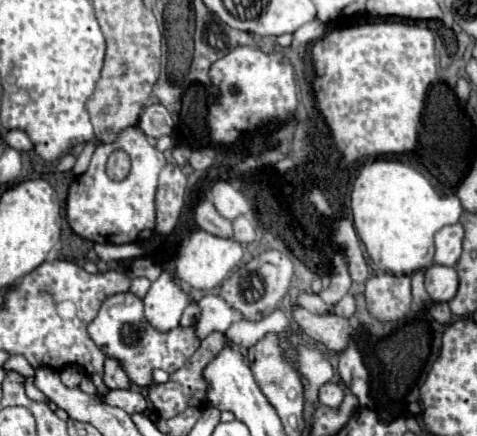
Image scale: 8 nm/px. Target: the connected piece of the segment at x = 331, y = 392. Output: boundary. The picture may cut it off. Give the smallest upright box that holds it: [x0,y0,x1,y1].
[320,383,344,409]

